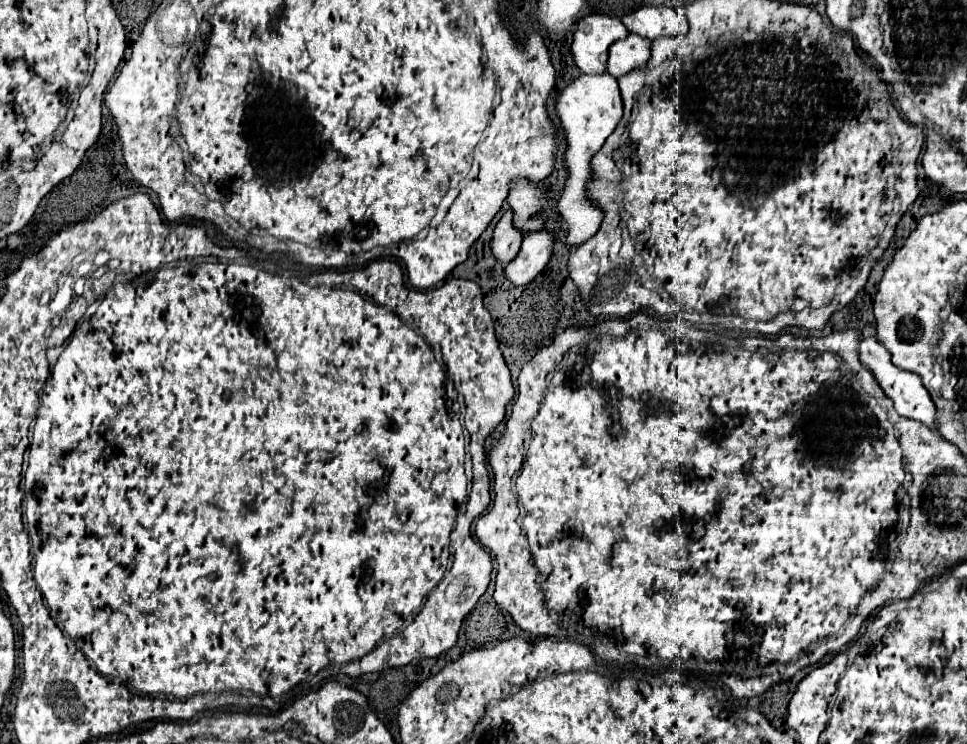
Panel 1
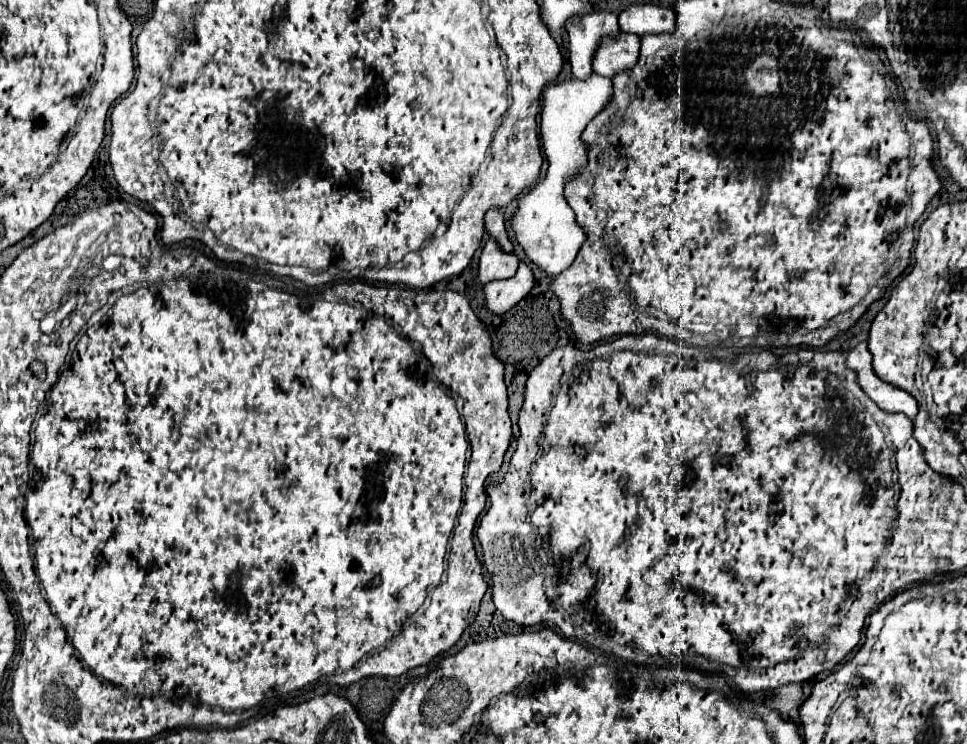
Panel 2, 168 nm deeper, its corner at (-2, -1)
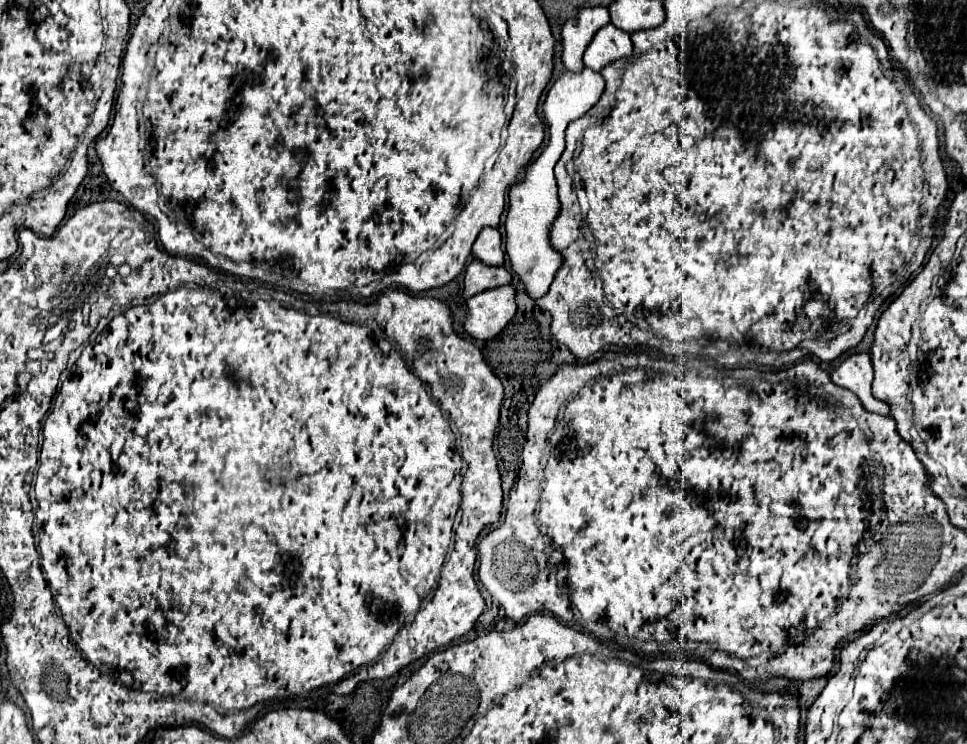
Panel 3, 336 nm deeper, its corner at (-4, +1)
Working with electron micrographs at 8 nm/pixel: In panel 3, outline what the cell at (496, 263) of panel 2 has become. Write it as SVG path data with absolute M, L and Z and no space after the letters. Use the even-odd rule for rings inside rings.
M472 260L466 268L466 274L464 274L464 292L462 292L462 296L470 298L478 292L498 288L498 286L504 286L504 284L510 284L510 282L512 282L512 276L504 266L490 268L490 266L484 266L478 260Z

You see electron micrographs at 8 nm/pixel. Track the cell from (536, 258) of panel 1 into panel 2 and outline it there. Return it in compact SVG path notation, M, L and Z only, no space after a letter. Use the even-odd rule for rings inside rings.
M520 262L516 274L508 280L494 280L484 286L486 290L486 306L494 314L508 312L514 304L518 304L534 286L534 274L526 262Z

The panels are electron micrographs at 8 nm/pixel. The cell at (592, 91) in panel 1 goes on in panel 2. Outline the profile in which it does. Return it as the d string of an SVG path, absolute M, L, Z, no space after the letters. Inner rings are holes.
M592 74L588 80L566 80L546 88L540 134L544 152L548 156L546 178L536 184L518 202L518 212L512 218L512 228L518 244L526 250L528 258L538 264L548 276L558 276L574 260L582 244L586 242L586 230L574 220L574 212L568 208L564 188L580 170L588 164L590 144L582 140L582 132L588 122L600 114L612 100L614 86L610 78Z

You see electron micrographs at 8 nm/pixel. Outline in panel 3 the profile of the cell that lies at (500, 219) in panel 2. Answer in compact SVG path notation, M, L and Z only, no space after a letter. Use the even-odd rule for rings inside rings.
M484 228L472 246L472 256L486 266L504 264L504 250L502 250L500 232L496 228Z

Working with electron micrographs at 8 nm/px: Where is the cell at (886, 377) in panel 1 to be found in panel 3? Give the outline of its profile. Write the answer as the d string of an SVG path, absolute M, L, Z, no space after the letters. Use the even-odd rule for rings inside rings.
M854 354L846 358L834 372L832 382L836 386L842 386L850 392L854 392L868 412L876 414L888 414L888 404L882 400L876 400L872 396L870 384L872 384L872 362L868 354Z

